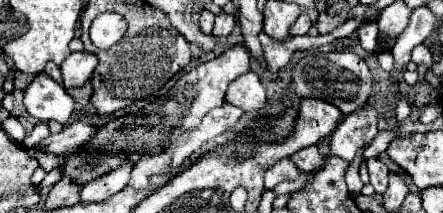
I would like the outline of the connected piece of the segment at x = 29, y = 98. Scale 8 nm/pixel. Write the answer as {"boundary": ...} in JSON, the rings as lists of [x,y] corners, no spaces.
{"boundary":[[[44,73],[36,75],[34,81],[24,91],[24,107],[30,117],[40,121],[58,121],[62,125],[68,123],[76,101],[66,93],[62,85],[46,77]]]}

